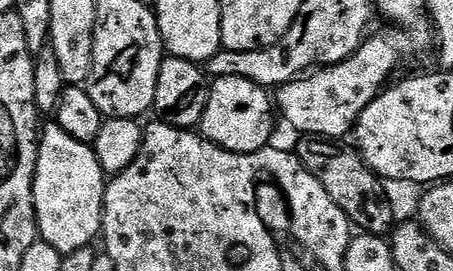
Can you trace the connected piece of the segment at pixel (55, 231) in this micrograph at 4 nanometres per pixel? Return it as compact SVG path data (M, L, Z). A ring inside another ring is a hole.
M54 122L48 124L39 137L39 157L35 167L35 220L39 223L41 239L49 242L53 250L66 254L94 245L102 233L105 173L97 162L92 145L69 138L69 134Z

